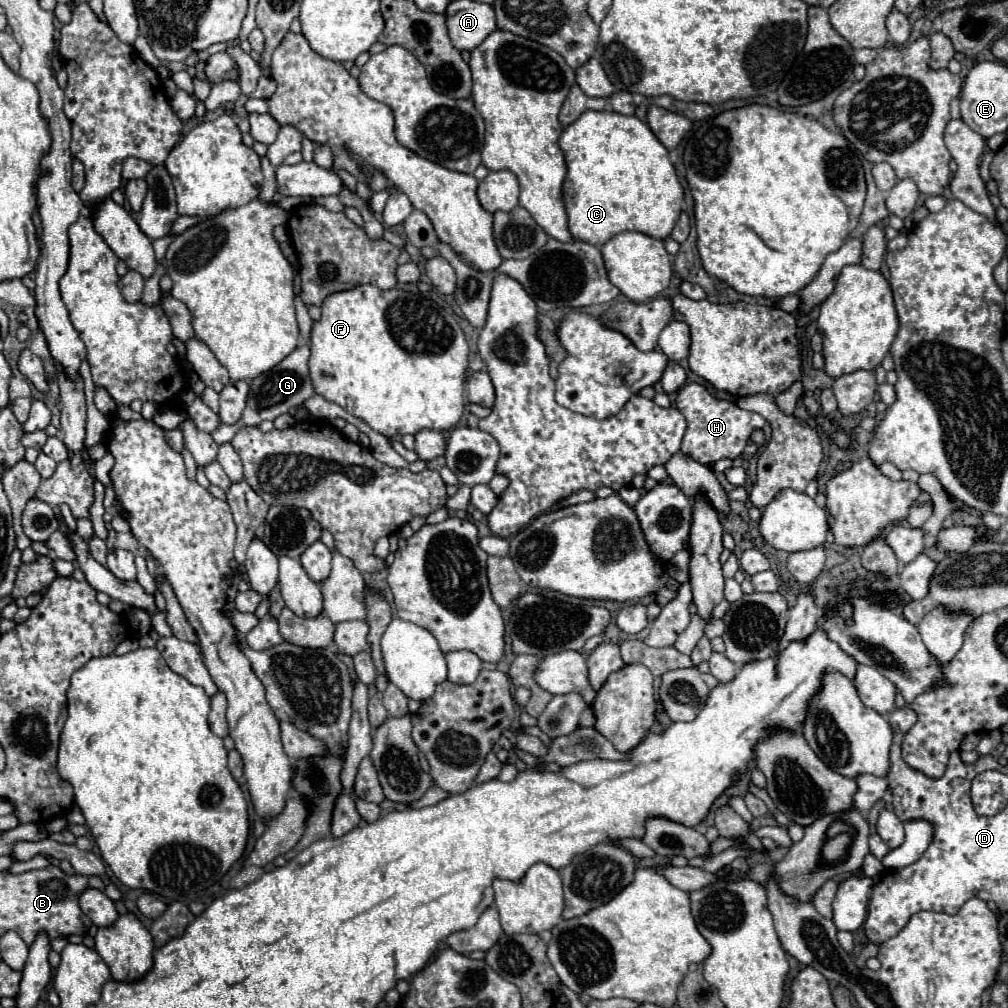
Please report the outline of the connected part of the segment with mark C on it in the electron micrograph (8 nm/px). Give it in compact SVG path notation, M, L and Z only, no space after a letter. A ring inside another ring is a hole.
M586 110L576 122L564 128L558 144L564 152L568 170L562 184L562 202L568 214L568 230L576 240L602 246L612 236L626 230L642 232L658 240L670 236L682 210L684 190L668 158L668 150L658 142L646 122L618 112Z

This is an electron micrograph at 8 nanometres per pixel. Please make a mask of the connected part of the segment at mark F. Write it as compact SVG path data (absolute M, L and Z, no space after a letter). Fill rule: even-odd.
M364 284L364 286L356 286L352 290L342 290L340 294L330 294L324 302L322 302L322 318L314 322L312 326L312 334L310 334L310 360L308 360L308 370L310 370L310 378L312 378L312 388L316 394L320 394L322 398L328 398L330 402L336 402L338 406L342 406L344 410L348 410L352 416L364 420L372 430L384 434L384 436L396 436L396 434L416 434L422 428L430 428L430 430L450 430L464 412L464 374L468 368L468 342L464 338L464 332L460 328L460 324L456 322L454 314L442 306L438 306L436 302L432 302L430 298L424 298L422 294L412 294L406 290L380 290L378 286L372 284ZM404 334L412 334L412 342L402 342L400 338Z

